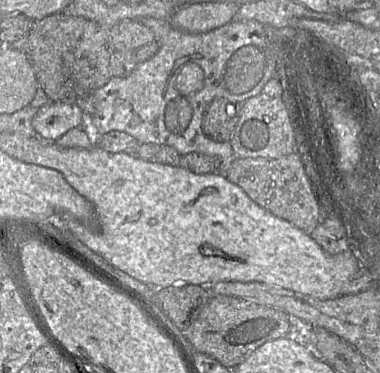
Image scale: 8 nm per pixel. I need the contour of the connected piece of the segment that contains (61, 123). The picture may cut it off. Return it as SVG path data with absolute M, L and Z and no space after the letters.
M51 101L38 109L32 126L36 133L53 142L83 122L84 112L75 103Z

